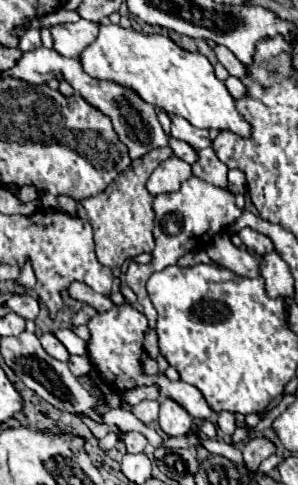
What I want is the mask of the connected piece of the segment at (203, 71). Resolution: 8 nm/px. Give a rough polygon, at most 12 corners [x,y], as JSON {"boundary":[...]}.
{"boundary":[[98,25],[82,69],[200,129],[250,135],[202,53]]}

